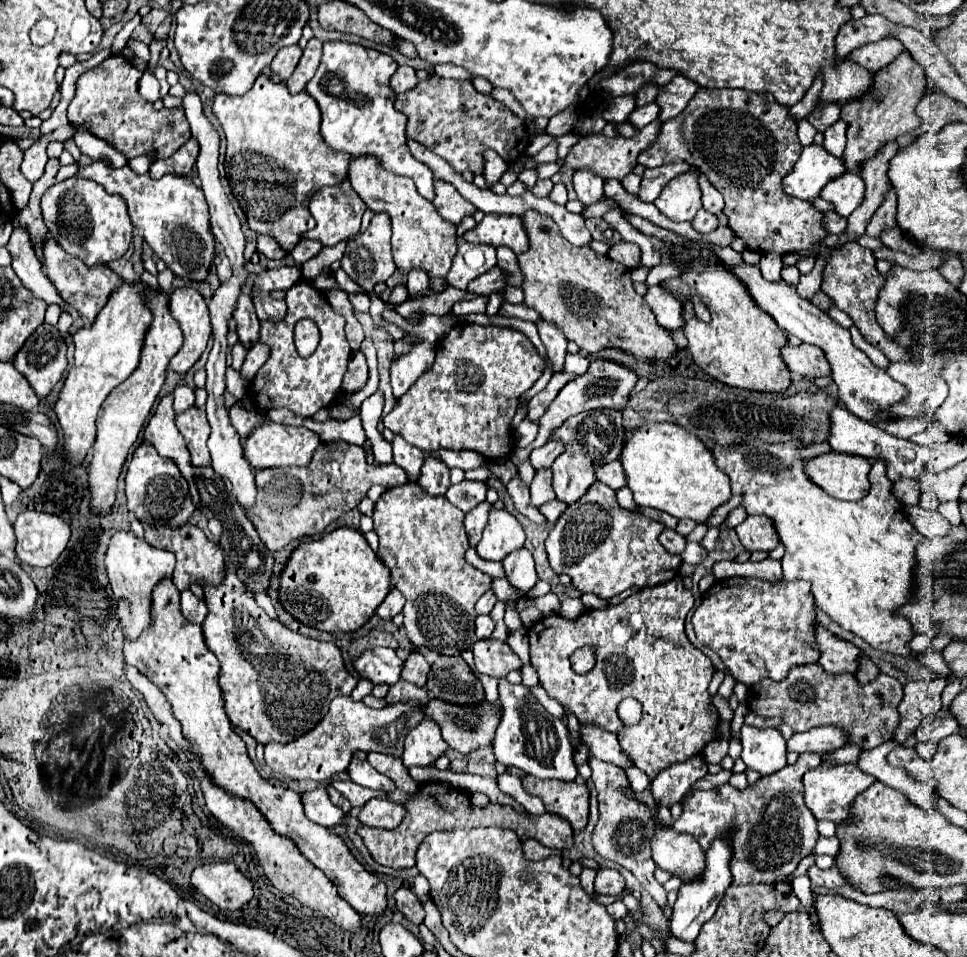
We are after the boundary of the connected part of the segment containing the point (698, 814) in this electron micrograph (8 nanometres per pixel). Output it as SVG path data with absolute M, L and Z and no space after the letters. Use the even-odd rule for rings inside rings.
M805 752L799 756L799 762L793 766L785 766L783 770L763 776L755 786L749 786L747 790L737 790L731 784L723 784L711 790L693 790L691 796L683 800L683 812L673 822L673 828L677 832L693 834L703 850L711 848L709 844L719 838L727 836L731 844L731 874L733 884L779 884L789 882L791 874L795 872L797 864L813 852L815 842L819 838L817 832L817 820L809 812L809 808L803 802L803 784L801 778L807 770L817 768L821 764L821 756L813 752Z

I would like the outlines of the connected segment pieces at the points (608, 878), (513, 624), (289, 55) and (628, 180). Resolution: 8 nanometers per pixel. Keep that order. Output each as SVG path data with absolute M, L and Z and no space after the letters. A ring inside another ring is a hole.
M601 868L601 870L597 872L597 878L595 878L595 892L617 896L619 892L623 892L623 888L625 888L625 880L623 880L623 876L619 874L619 870Z
M509 602L507 604L509 608L507 608L507 612L505 612L505 624L507 624L507 628L509 630L523 630L525 626L523 626L523 620L519 618L519 614L515 612L515 602Z
M287 46L287 48L283 48L283 50L279 50L277 52L277 56L273 58L273 62L271 62L271 70L281 78L281 80L287 80L291 74L293 74L293 70L295 70L295 66L297 66L297 62L299 62L299 58L301 58L301 48L299 46Z
M631 173L627 175L622 181L623 187L626 189L627 192L630 194L638 194L639 189L640 189L640 184L641 184L642 177Z

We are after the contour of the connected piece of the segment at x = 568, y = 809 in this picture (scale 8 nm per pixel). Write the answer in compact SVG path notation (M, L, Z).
M535 776L521 778L523 788L539 796L549 814L565 818L575 832L587 826L589 818L589 790L583 782L563 782L563 780L539 780Z

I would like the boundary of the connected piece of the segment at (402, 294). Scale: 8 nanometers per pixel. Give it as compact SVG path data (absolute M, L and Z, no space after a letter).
M397 286L397 288L391 292L389 300L387 300L387 310L395 312L395 308L397 308L397 306L401 306L403 302L407 302L407 298L409 298L407 288L405 288L405 286Z

